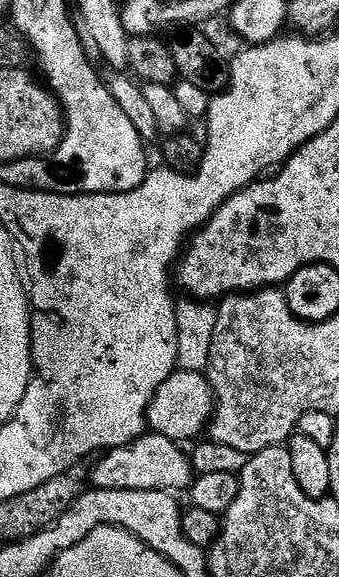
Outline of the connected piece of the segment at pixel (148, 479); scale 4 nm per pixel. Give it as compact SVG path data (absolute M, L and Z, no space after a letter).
M148 432L136 441L109 449L92 472L94 486L112 491L187 491L193 485L194 469L191 457L171 438Z

